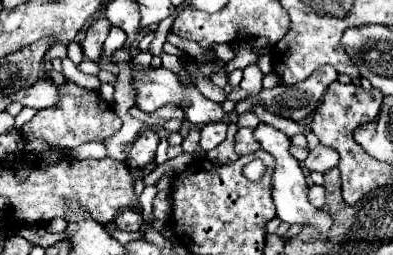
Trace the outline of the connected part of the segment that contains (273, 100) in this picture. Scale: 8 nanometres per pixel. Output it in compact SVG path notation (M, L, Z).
M321 66L317 72L313 72L313 76L309 76L301 84L275 86L271 90L263 88L257 100L263 102L271 112L299 122L315 112L327 86L335 80L337 80L335 68Z

